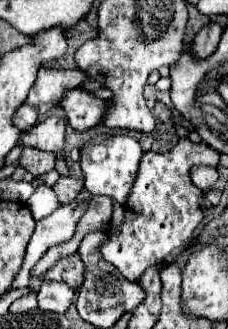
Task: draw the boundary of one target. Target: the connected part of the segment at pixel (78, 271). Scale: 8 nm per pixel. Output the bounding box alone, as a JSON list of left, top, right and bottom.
[45,253,83,287]

